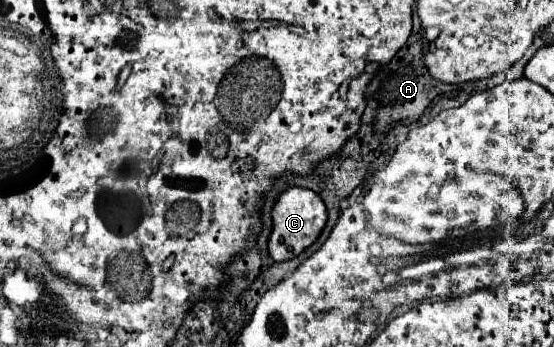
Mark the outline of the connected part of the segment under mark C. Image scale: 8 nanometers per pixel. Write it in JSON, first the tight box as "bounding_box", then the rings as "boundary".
{"bounding_box":[269,187,327,263],"boundary":[[[287,187],[273,209],[273,231],[269,237],[269,255],[281,263],[287,259],[297,257],[303,253],[309,245],[315,243],[315,239],[321,235],[323,227],[327,223],[327,209],[325,203],[317,193],[311,189],[301,189],[301,187]]]}

